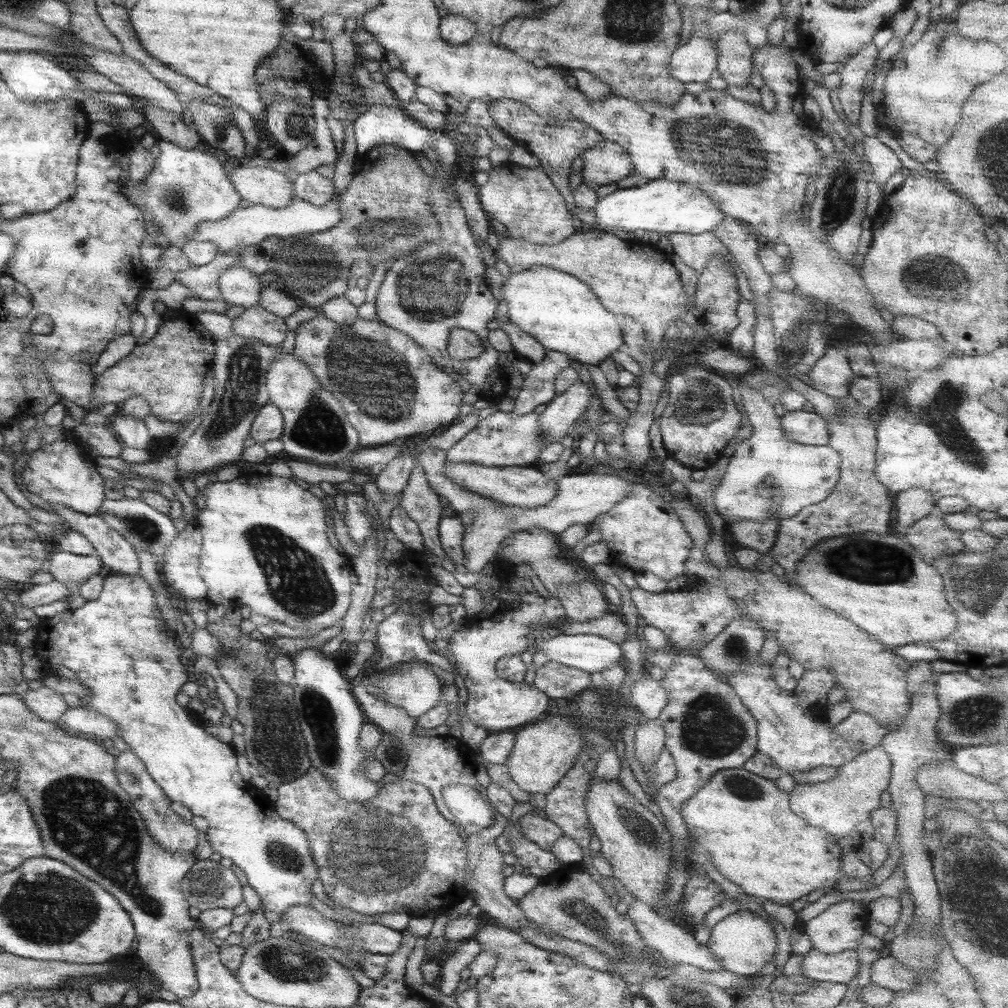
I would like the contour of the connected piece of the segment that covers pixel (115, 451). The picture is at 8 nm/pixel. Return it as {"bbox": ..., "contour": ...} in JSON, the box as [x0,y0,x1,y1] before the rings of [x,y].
{"bbox":[71,424,120,457],"contour":[[[107,424],[101,425],[77,425],[71,430],[79,441],[86,447],[91,446],[98,456],[117,457],[120,451],[120,442],[108,429]]]}

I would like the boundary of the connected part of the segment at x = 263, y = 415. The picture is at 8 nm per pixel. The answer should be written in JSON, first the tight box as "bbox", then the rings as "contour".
{"bbox":[247,402,283,444],"contour":[[[267,402],[256,412],[247,437],[260,444],[272,441],[281,436],[282,426],[283,419],[279,409]]]}

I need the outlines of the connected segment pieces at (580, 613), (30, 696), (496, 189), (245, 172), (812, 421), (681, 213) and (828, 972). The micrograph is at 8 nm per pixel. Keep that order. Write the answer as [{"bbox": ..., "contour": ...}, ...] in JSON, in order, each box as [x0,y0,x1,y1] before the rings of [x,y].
[{"bbox":[557,582,608,623],"contour":[[[576,582],[558,590],[557,600],[569,621],[583,623],[608,613],[607,601],[601,590],[591,582]]]},{"bbox":[21,687,68,723],"contour":[[[47,687],[27,690],[21,694],[25,706],[33,711],[41,720],[57,723],[61,715],[68,709],[62,694]]]},{"bbox":[478,160,573,245],"contour":[[[507,160],[497,166],[492,166],[488,174],[487,181],[478,186],[478,199],[489,220],[493,218],[501,226],[505,226],[506,234],[509,237],[518,238],[531,244],[551,245],[557,244],[573,234],[573,214],[567,210],[563,197],[540,168],[522,167]]]},{"bbox":[227,163,294,208],"contour":[[[241,163],[227,176],[240,198],[251,205],[283,208],[294,197],[291,180],[269,167]]]},{"bbox":[780,409,829,446],"contour":[[[797,409],[780,416],[782,435],[791,442],[821,446],[829,438],[828,424],[818,414]]]},{"bbox":[592,179,724,234],"contour":[[[665,179],[646,180],[625,189],[615,189],[598,199],[592,209],[595,215],[593,228],[606,233],[613,229],[657,234],[685,233],[699,234],[712,231],[723,219],[724,214],[698,188],[690,184]]]},{"bbox":[800,947,858,986],"contour":[[[811,947],[803,955],[800,969],[801,975],[809,980],[847,986],[855,977],[858,967],[856,952],[853,950],[825,955]]]}]

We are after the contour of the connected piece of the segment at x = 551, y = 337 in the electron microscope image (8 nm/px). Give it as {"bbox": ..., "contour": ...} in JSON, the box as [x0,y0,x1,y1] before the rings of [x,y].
{"bbox":[501,266,623,365],"contour":[[[536,266],[510,272],[501,290],[501,301],[507,304],[507,320],[532,336],[547,351],[563,353],[578,363],[597,365],[612,352],[623,348],[618,320],[611,312],[605,312],[593,291],[573,276]]]}

